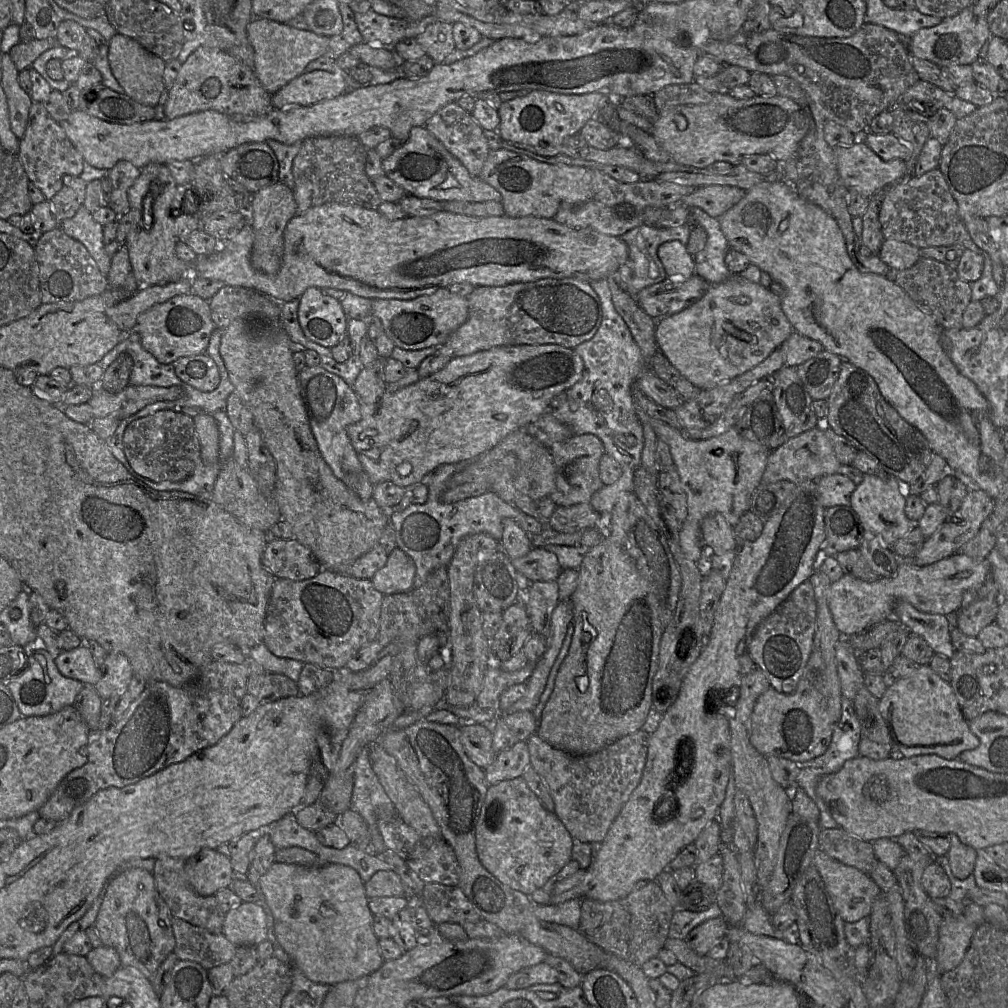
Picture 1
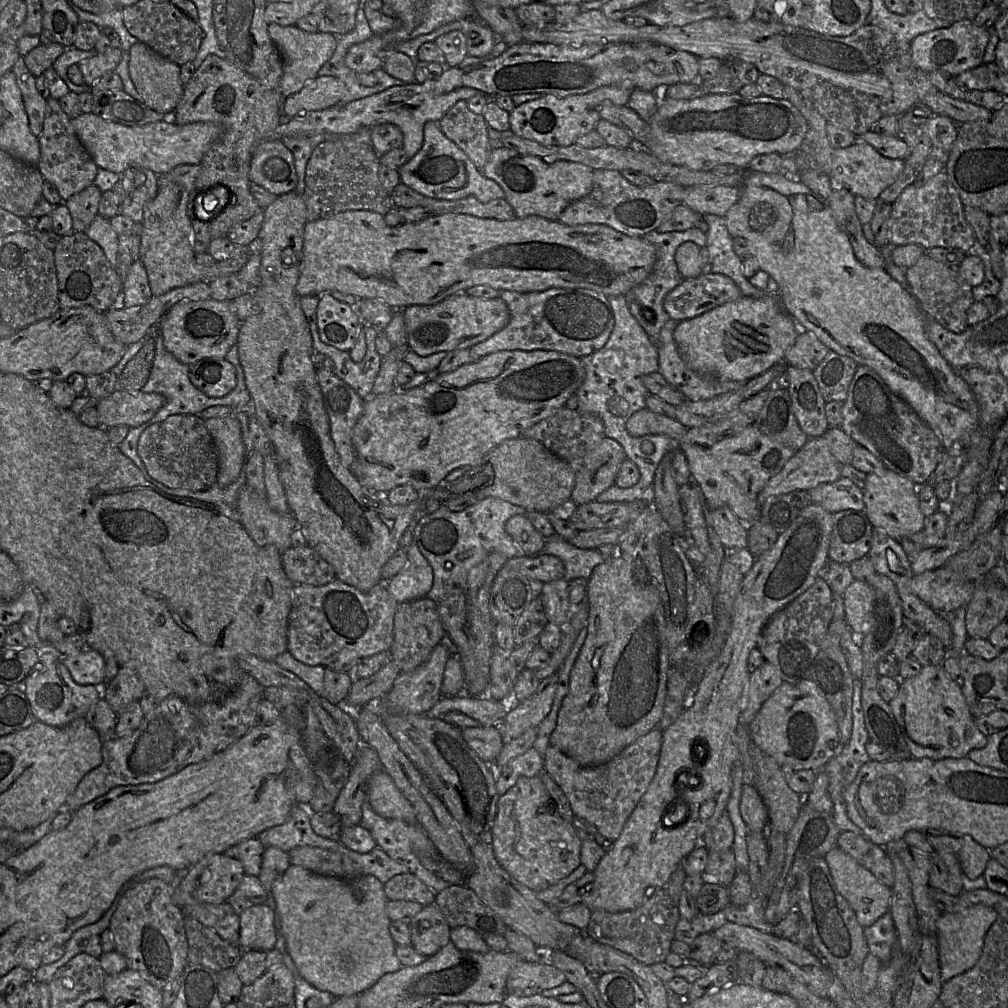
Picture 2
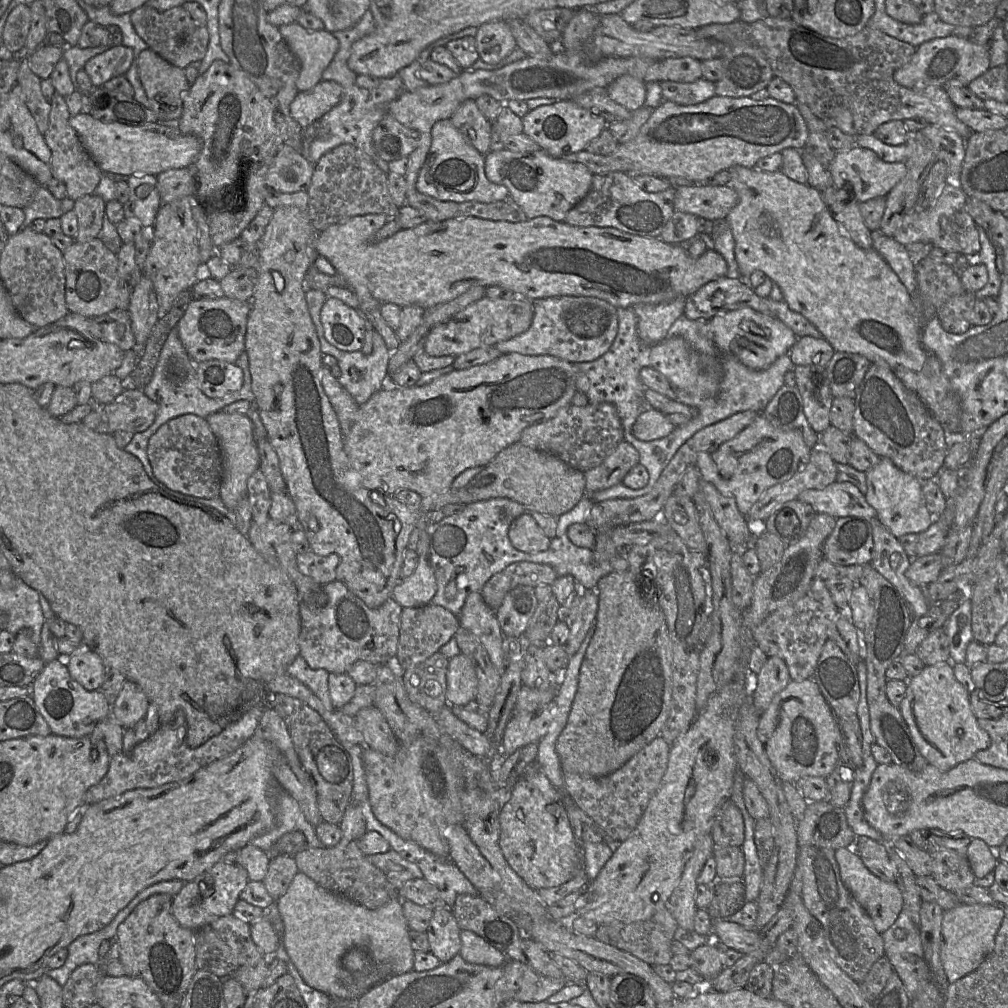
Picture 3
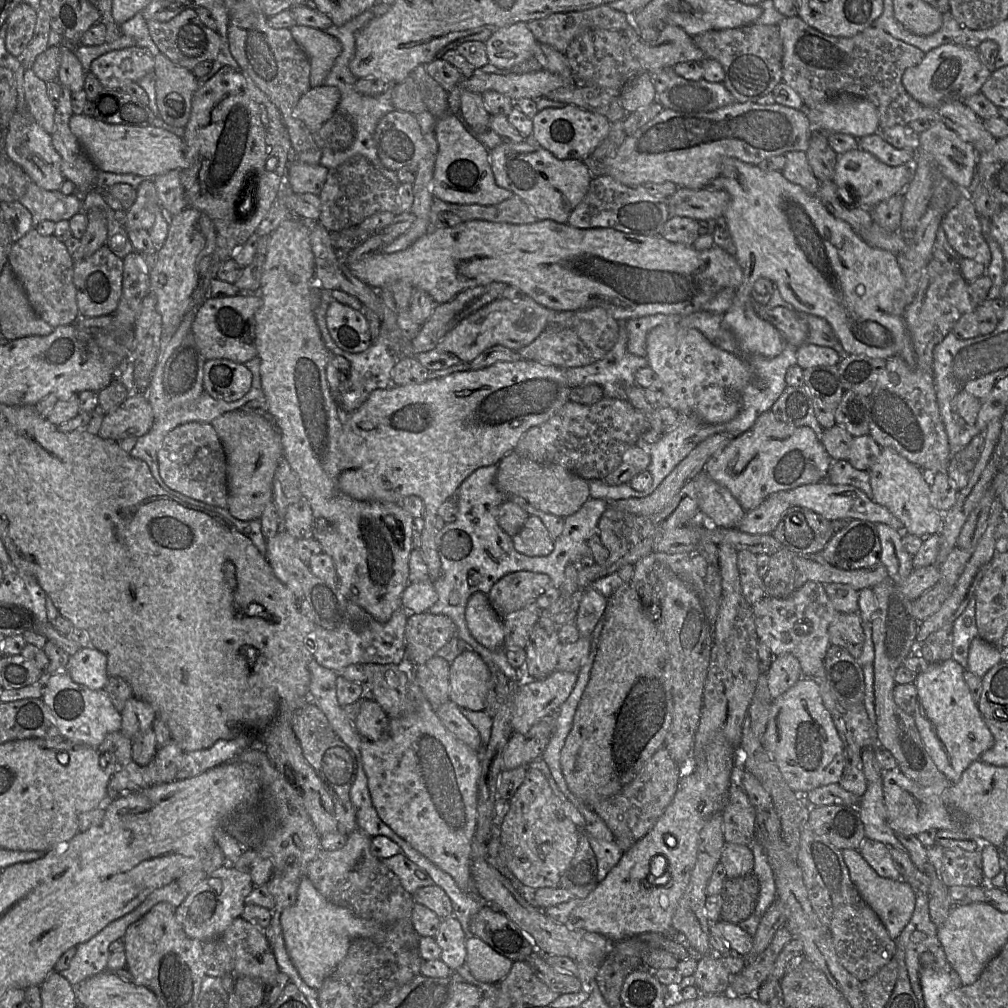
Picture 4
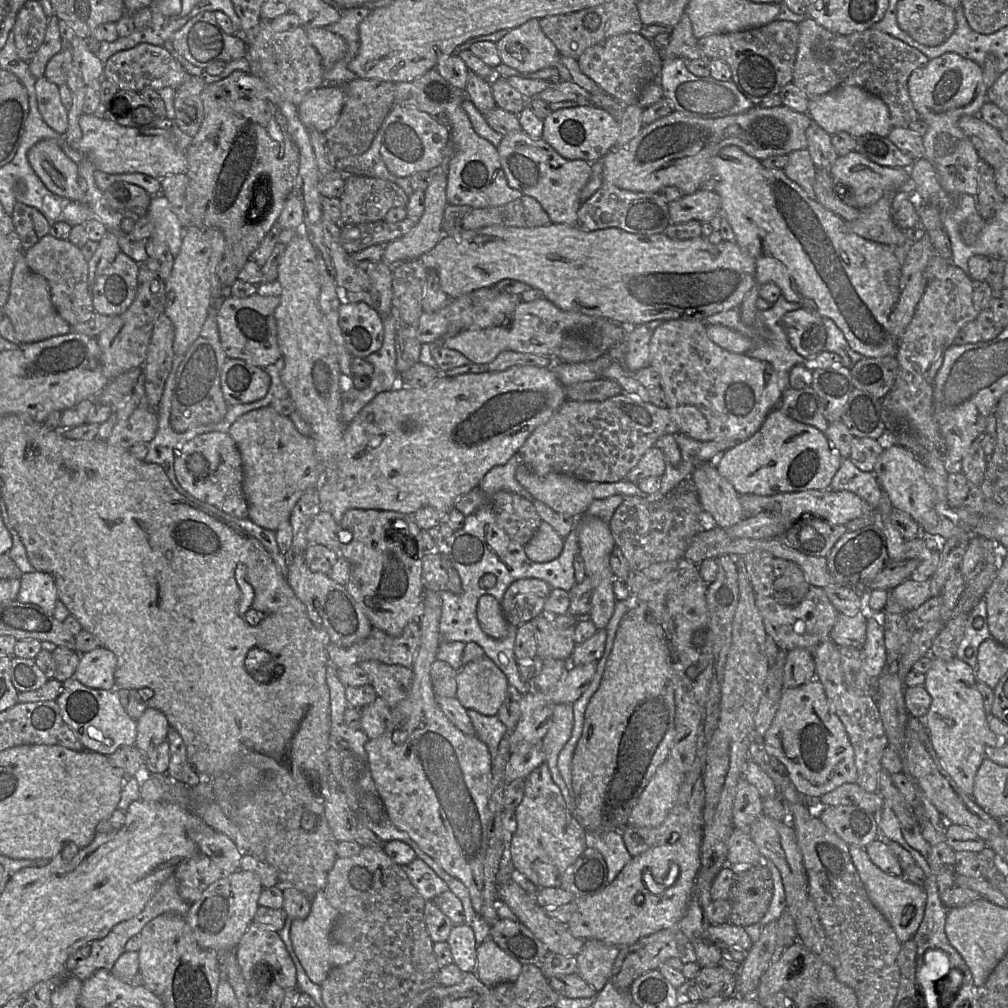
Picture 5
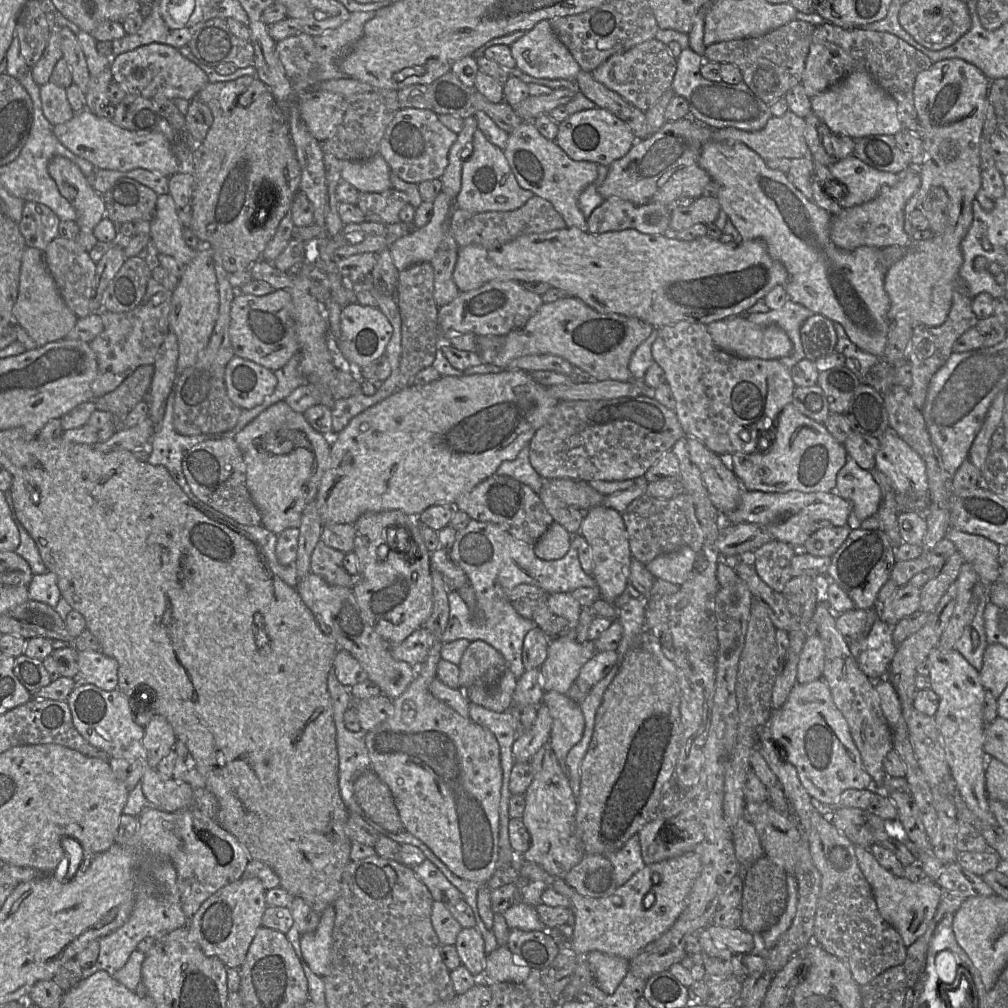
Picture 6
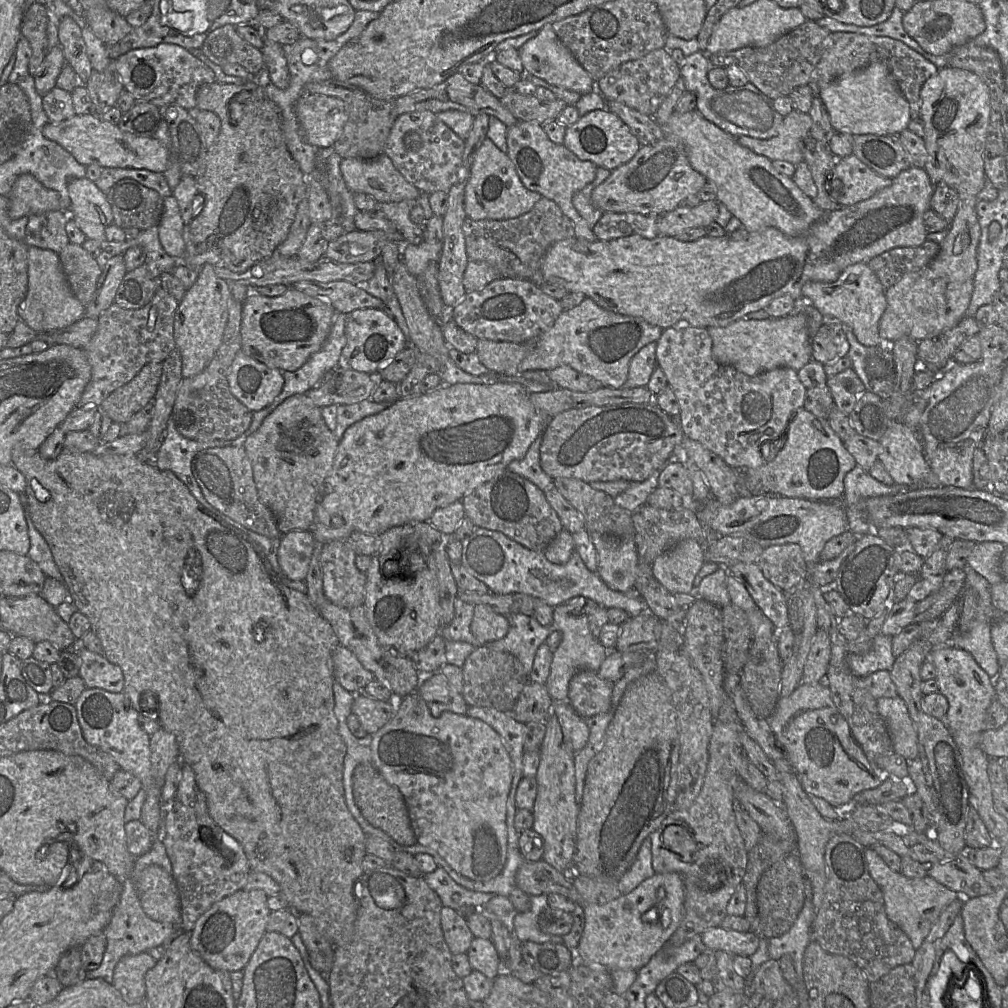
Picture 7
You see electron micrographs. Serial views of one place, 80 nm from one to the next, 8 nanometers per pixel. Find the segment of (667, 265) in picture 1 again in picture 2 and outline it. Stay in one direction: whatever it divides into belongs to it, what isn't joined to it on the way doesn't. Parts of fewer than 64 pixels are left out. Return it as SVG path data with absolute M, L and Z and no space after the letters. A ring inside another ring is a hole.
M694 242L682 243L677 248L675 262L683 280L710 273L706 247L700 247Z

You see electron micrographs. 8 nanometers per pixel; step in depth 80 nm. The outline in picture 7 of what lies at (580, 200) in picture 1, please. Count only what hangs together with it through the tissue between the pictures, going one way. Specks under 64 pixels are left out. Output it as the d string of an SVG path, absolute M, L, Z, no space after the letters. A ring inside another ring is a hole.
M518 121L507 129L506 140L508 147L506 154L514 164L523 185L528 190L554 201L563 214L573 222L576 237L589 242L597 241L587 222L572 204L573 196L595 179L597 166L591 161L581 161L563 144L553 143L536 121Z

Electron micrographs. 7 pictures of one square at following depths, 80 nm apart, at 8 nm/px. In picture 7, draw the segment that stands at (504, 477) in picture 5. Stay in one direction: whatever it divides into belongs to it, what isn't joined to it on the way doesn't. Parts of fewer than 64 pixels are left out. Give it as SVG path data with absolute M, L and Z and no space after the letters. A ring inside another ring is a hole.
M537 437L529 446L525 456L522 459L509 463L507 469L531 481L540 490L546 491L546 489L554 487L554 479L541 468L540 445L541 437Z

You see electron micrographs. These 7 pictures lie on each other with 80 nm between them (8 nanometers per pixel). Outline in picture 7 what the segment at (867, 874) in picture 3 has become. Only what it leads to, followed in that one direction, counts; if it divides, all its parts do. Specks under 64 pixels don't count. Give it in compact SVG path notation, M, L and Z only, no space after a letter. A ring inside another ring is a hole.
M866 847L865 858L872 879L882 891L887 917L907 935L916 950L922 945L940 914L952 901L963 899L964 902L970 899L960 897L957 892L931 877L911 879L900 872L892 871L872 847Z

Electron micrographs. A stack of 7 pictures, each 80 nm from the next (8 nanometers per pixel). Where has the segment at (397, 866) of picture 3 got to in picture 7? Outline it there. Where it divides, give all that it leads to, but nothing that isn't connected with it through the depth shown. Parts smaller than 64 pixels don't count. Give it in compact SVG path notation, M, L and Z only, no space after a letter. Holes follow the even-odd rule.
M438 865L438 868L423 876L429 887L440 897L443 906L459 910L464 906L482 907L494 894L469 890L456 883L450 875Z

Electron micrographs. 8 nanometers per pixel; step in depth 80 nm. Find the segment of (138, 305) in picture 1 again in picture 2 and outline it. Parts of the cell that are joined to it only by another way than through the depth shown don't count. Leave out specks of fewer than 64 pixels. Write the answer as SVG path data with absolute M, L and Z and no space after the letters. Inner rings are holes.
M210 281L191 282L186 285L174 288L160 296L152 296L150 301L140 307L131 308L112 308L105 313L106 324L116 340L121 342L125 347L141 341L148 329L156 324L160 318L168 311L172 305L184 299L195 301L211 299L210 298Z

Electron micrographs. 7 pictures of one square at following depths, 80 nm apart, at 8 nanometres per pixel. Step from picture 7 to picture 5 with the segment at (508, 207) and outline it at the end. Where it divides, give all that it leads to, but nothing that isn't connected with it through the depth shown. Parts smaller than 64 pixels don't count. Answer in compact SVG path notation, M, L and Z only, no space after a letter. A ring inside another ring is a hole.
M450 105L444 112L444 116L449 120L452 148L446 174L448 203L457 206L488 208L506 205L523 196L518 190L509 187L499 161L497 147L475 132L462 107Z

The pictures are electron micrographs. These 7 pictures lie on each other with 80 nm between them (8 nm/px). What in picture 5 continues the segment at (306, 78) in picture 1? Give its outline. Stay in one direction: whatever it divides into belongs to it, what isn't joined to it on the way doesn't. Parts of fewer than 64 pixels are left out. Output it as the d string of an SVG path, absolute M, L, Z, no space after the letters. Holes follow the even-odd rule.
M324 84L310 90L298 104L297 110L309 130L325 133L338 121L344 104L342 86Z

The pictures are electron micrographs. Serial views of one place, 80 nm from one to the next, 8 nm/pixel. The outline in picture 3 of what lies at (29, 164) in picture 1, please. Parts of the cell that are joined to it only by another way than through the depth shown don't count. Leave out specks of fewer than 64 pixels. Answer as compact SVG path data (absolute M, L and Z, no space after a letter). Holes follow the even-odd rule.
M55 92L50 104L49 127L44 136L52 153L50 166L53 178L65 184L67 197L70 199L77 200L84 195L96 193L102 171L83 146L77 132L70 125L71 115L65 97Z

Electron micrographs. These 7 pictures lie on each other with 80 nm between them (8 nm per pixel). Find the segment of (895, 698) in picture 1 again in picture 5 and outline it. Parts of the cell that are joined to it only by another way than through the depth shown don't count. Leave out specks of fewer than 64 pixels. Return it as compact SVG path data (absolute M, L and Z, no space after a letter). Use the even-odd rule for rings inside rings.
M956 657L931 658L930 668L924 675L923 687L931 696L932 702L921 720L928 733L930 744L939 765L950 779L966 795L972 796L976 773L986 759L986 749L1002 745L1002 741L989 729L982 697L976 687L975 672Z

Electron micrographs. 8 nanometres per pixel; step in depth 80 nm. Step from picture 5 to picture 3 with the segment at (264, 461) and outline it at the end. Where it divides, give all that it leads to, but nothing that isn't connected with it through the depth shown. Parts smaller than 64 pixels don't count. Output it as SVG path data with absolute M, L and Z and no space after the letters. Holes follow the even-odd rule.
M223 412L211 414L206 420L218 440L222 453L223 474L220 497L227 508L235 510L240 501L247 497L248 479L260 468L257 443L253 435L253 424L246 414Z

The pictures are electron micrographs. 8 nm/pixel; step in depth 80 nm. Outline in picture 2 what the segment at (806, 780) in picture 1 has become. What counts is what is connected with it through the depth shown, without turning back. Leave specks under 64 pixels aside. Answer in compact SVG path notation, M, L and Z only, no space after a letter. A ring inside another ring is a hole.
M861 678L854 679L854 693L852 701L853 728L851 737L847 743L840 744L835 755L821 769L821 771L828 776L830 781L829 794L834 802L831 815L835 824L841 831L850 831L857 835L863 834L861 829L855 825L847 815L846 801L843 798L843 792L855 779L861 766L871 760L865 748L866 744L870 741L870 737L865 727L864 714L861 705L861 688Z

